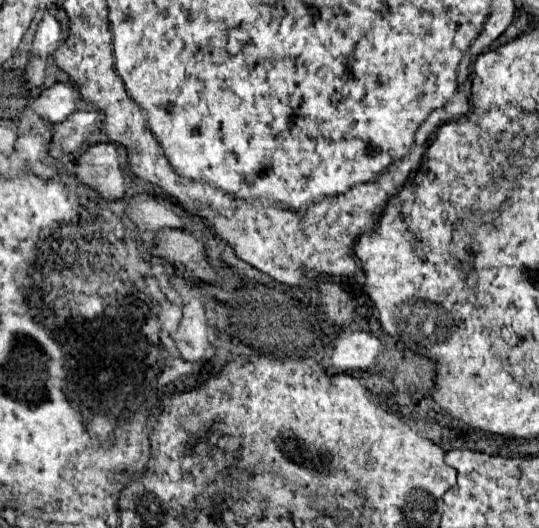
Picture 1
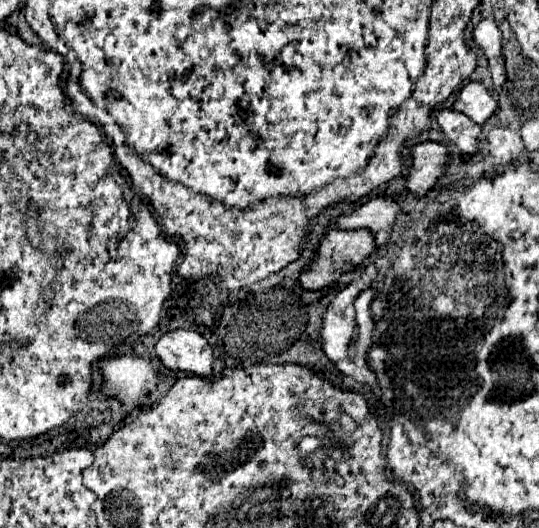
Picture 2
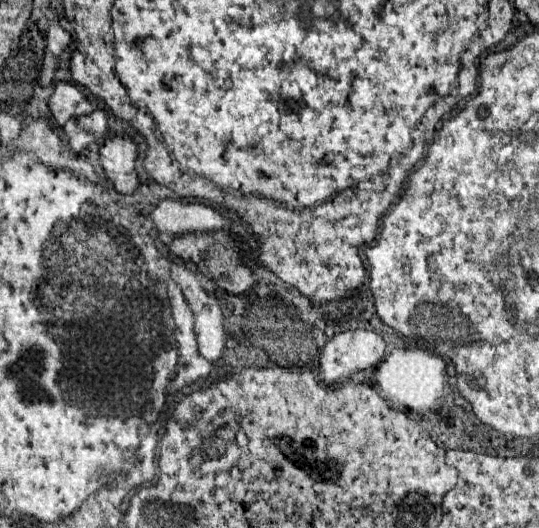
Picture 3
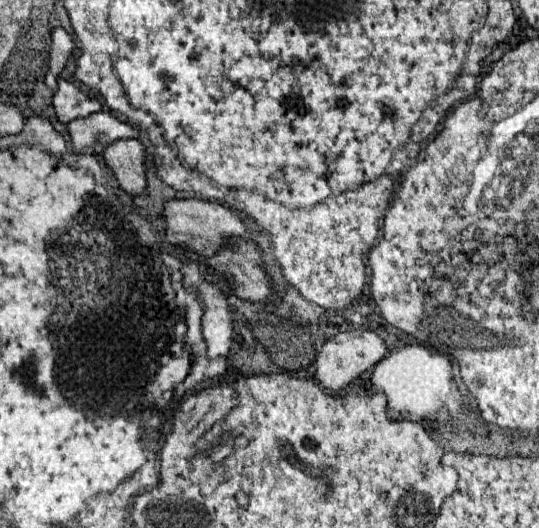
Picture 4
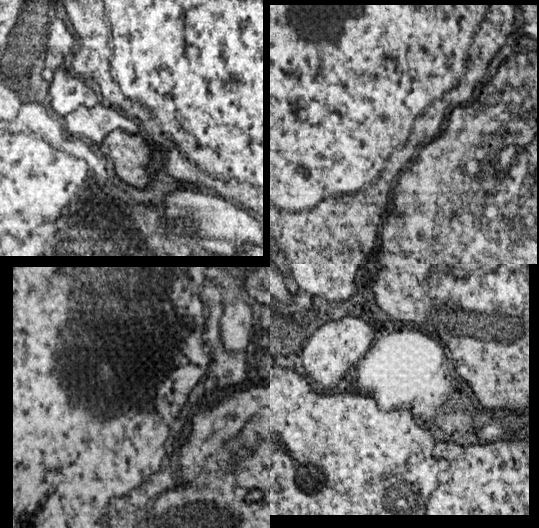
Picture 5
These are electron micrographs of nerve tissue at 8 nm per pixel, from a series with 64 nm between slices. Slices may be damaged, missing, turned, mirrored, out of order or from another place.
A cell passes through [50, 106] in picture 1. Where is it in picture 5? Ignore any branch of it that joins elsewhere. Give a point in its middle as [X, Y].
[66, 93]

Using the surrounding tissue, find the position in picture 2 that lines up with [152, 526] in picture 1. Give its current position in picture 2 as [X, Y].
[386, 526]

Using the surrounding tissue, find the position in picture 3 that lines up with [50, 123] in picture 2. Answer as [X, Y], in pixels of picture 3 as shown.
[488, 123]

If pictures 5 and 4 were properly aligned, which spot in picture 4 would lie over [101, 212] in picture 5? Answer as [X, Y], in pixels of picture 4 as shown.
[108, 220]

